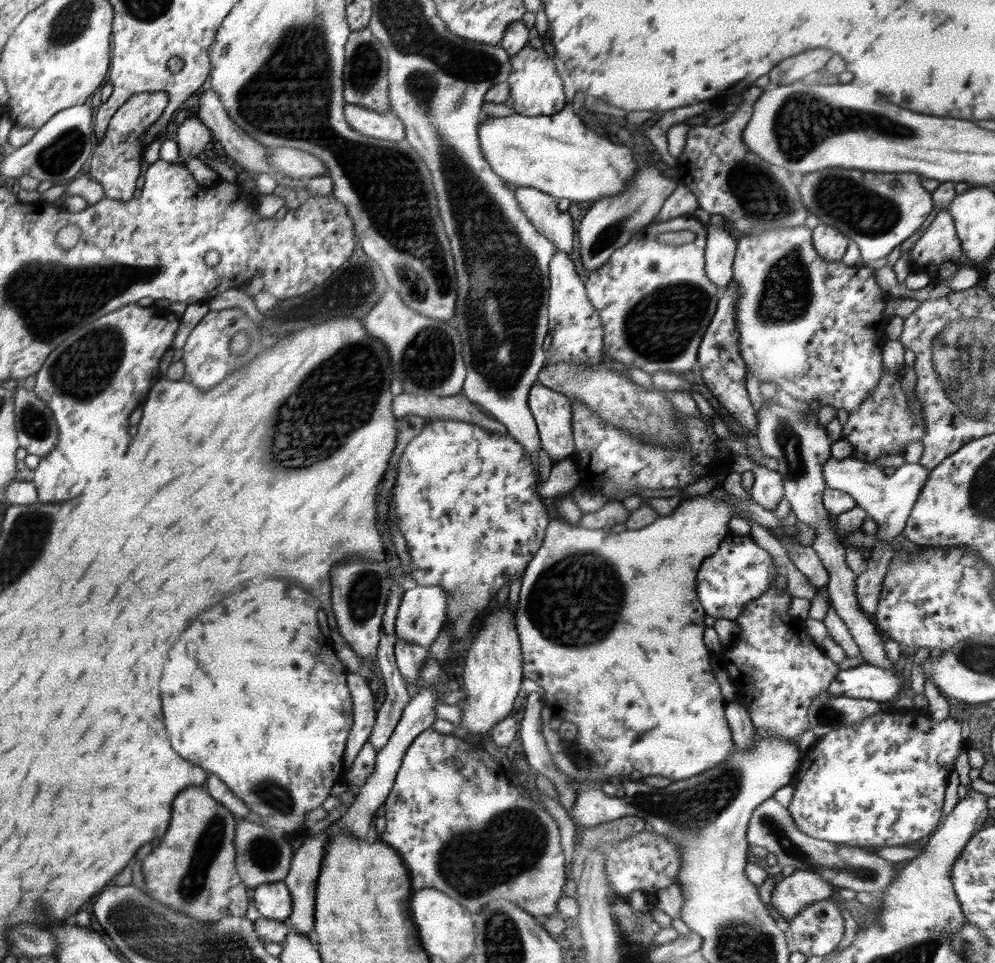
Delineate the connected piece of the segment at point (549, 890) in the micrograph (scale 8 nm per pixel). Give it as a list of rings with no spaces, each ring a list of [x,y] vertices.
[[[432,727],[427,728],[416,736],[406,749],[394,786],[391,788],[390,794],[388,794],[383,805],[386,809],[386,830],[379,834],[380,842],[396,850],[402,860],[402,864],[406,864],[407,872],[420,874],[424,878],[424,886],[426,888],[440,890],[440,892],[464,906],[471,914],[480,914],[482,908],[492,900],[503,899],[504,901],[512,902],[512,905],[535,918],[555,916],[558,900],[562,898],[562,886],[566,881],[565,859],[561,850],[558,825],[536,798],[522,798],[518,788],[508,780],[506,770],[482,747],[477,749],[454,735],[447,738],[445,734],[436,732]]]

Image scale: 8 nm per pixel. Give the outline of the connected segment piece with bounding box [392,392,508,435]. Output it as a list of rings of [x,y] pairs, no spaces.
[[[461,392],[454,396],[413,395],[401,393],[393,397],[393,415],[397,420],[415,416],[424,420],[456,420],[468,422],[500,435],[508,435],[506,426],[491,418],[470,402]]]

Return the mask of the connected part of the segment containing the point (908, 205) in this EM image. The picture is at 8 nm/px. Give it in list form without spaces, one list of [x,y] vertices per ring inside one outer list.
[[[824,168],[818,172],[804,174],[798,192],[802,203],[815,214],[821,222],[836,227],[850,241],[856,242],[860,248],[862,263],[887,257],[896,246],[910,238],[916,232],[922,231],[936,211],[931,192],[926,191],[921,183],[921,176],[914,173],[881,173],[868,172],[846,168]]]

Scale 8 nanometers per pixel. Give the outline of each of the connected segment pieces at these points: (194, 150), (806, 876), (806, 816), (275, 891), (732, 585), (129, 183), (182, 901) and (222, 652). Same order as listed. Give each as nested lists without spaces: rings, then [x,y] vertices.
[[[190,114],[177,129],[178,155],[180,165],[186,164],[188,158],[200,158],[203,155],[206,144],[212,138],[212,132],[200,122],[195,114]]]
[[[795,870],[772,890],[771,911],[790,922],[806,906],[836,896],[837,889],[812,870]]]
[[[916,708],[914,712],[880,710],[864,721],[822,735],[804,752],[791,782],[794,795],[788,803],[788,812],[800,833],[817,840],[878,850],[913,844],[934,832],[943,819],[947,776],[966,745],[961,723],[950,715],[940,722],[932,722],[926,708]]]
[[[284,881],[267,882],[257,886],[254,889],[254,904],[264,918],[281,923],[293,912],[292,898]]]
[[[728,532],[718,550],[700,565],[695,580],[698,600],[707,616],[735,620],[748,602],[770,588],[778,568],[772,563],[770,554],[755,543],[750,534],[741,536]]]
[[[162,91],[133,94],[112,115],[106,134],[96,144],[90,158],[88,176],[102,185],[104,196],[118,202],[128,202],[136,192],[136,181],[140,177],[141,162],[144,160],[142,135],[155,129],[158,119],[168,104],[168,95]]]
[[[205,785],[182,790],[178,794],[178,802],[172,802],[172,820],[168,832],[161,838],[160,845],[141,860],[143,892],[161,906],[200,922],[216,922],[228,916],[245,916],[250,900],[247,886],[240,880],[235,868],[234,835],[237,821],[220,802],[208,794]]]
[[[264,580],[258,586],[250,586],[238,594],[232,594],[224,598],[222,602],[214,604],[208,612],[200,614],[188,630],[178,638],[178,642],[168,652],[168,664],[164,668],[162,680],[160,680],[160,698],[162,698],[162,710],[164,710],[164,724],[168,732],[168,740],[172,748],[184,758],[190,760],[196,766],[202,766],[204,770],[210,770],[224,782],[252,812],[256,812],[262,822],[269,829],[281,831],[285,835],[302,835],[306,814],[310,810],[322,807],[322,802],[330,796],[331,788],[341,781],[344,776],[344,749],[348,731],[354,723],[352,714],[352,696],[346,686],[347,670],[338,660],[332,647],[330,638],[324,636],[316,622],[318,602],[304,592],[302,588],[294,588],[282,580]]]

